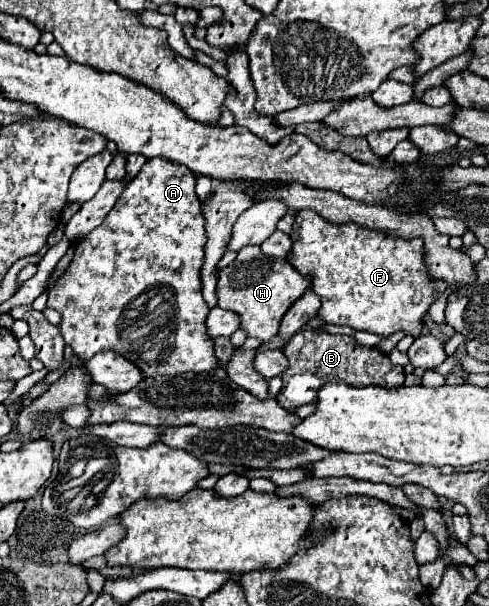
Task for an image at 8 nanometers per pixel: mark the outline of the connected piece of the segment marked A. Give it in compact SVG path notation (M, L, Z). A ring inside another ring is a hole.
M164 158L148 160L140 174L128 182L128 188L124 188L104 222L80 240L80 244L72 244L60 258L48 278L46 306L60 312L62 322L58 328L76 356L90 360L100 350L114 350L134 362L144 376L176 376L188 370L212 372L216 368L214 344L206 336L204 326L210 312L200 292L206 230L202 202L194 186L196 176L188 168ZM124 312L126 332L120 332Z

